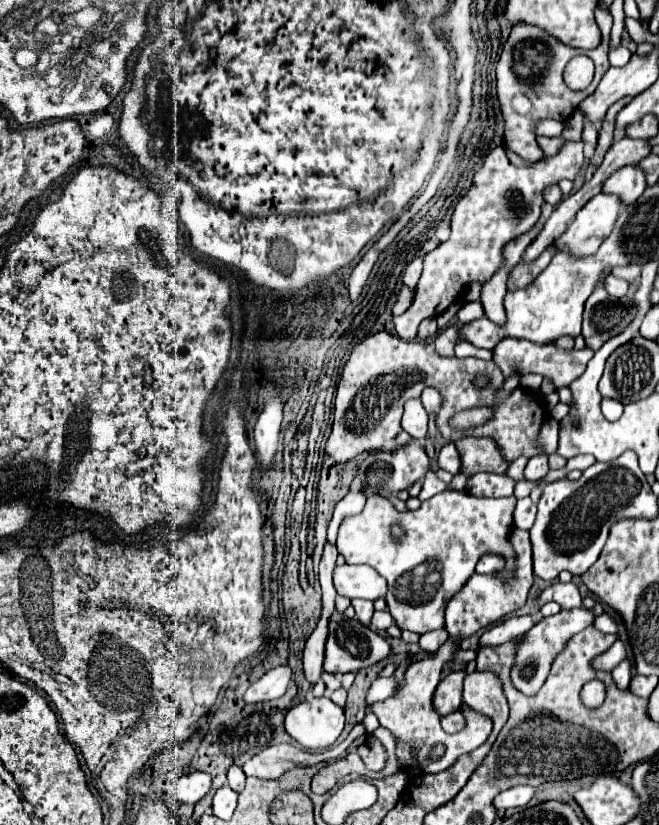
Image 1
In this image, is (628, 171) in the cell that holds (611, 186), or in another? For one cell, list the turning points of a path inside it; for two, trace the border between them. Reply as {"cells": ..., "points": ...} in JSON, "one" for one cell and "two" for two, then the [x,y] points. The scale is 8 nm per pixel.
{"cells":"one","points":[[622,182]]}

